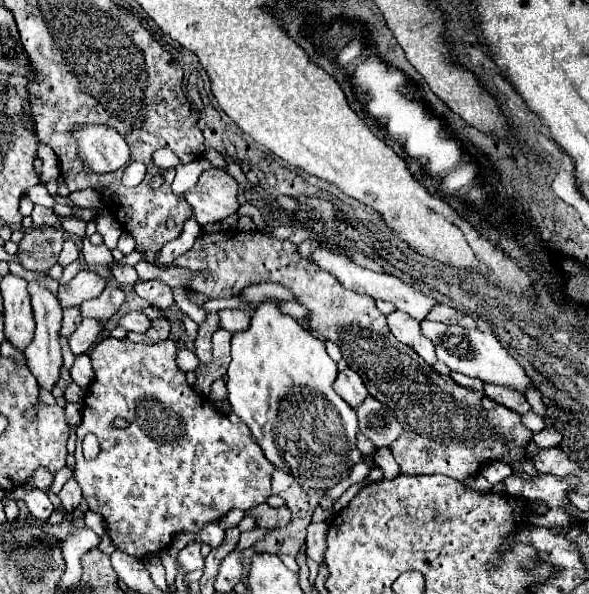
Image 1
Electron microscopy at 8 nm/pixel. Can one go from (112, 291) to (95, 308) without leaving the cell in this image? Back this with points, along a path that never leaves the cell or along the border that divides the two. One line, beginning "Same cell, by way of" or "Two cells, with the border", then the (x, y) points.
Same cell, by way of (106, 292), (98, 307)

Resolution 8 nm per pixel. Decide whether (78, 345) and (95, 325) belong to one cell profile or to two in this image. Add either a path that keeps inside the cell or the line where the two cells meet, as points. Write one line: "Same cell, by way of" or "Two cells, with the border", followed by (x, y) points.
Same cell, by way of (86, 336)

